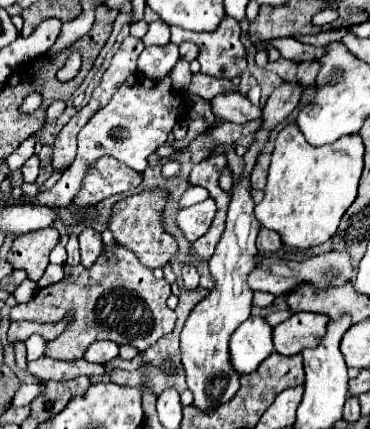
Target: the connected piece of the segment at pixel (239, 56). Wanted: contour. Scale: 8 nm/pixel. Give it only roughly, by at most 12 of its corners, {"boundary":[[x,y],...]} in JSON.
{"boundary":[[226,16],[212,34],[170,26],[174,44],[198,44],[200,72],[234,78],[246,70],[240,26]]}

